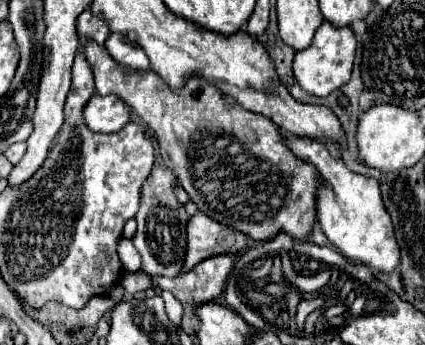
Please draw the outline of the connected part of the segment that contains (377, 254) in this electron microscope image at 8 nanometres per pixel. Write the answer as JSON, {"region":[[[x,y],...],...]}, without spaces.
{"region":[[[284,134],[288,148],[304,162],[318,170],[320,186],[316,190],[316,210],[318,222],[328,236],[328,240],[348,258],[382,272],[392,272],[398,268],[398,242],[394,240],[394,228],[390,214],[386,212],[380,196],[378,182],[374,178],[350,172],[342,158],[330,154],[328,146],[320,140]]]}

